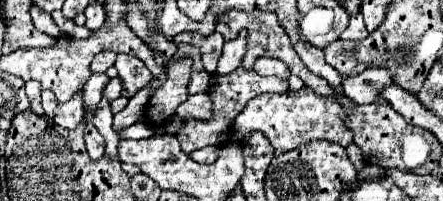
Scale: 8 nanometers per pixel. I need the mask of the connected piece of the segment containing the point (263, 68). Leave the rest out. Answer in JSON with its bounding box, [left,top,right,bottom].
[253,57,291,79]

